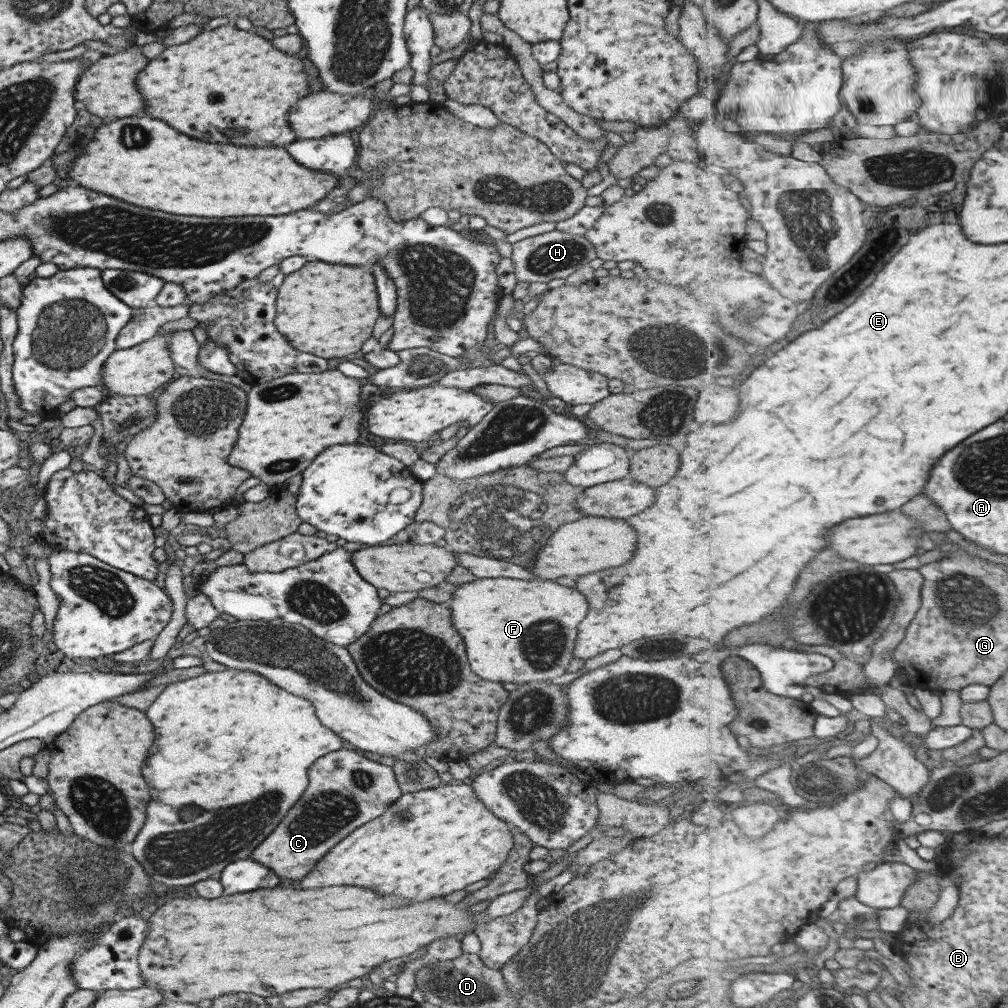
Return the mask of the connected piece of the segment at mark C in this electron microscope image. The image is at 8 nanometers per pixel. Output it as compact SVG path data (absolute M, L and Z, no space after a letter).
M340 749L318 758L308 772L308 780L310 784L298 804L250 856L290 880L304 878L338 841L354 828L385 814L403 794L390 766L368 760L357 750Z

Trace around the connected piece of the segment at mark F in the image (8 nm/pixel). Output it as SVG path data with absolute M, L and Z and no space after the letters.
M478 578L457 585L454 596L447 602L452 610L452 626L464 638L468 664L488 682L546 681L562 676L574 658L573 650L578 624L588 612L586 598L568 586L544 580L510 580L510 578Z

